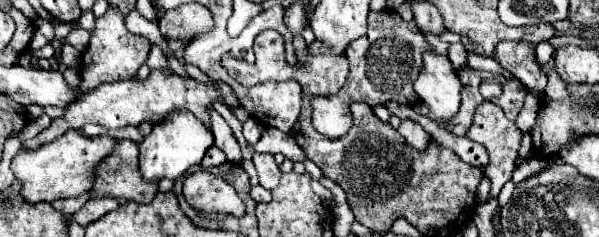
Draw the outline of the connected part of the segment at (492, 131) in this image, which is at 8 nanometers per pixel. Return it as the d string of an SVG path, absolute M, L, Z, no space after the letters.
M482 102L478 108L476 108L476 114L474 114L474 122L470 126L470 130L466 132L466 138L482 144L490 156L490 162L488 166L484 168L484 174L490 178L492 182L492 190L490 190L490 196L498 196L502 186L512 178L512 172L516 168L516 158L518 157L518 150L521 146L523 138L522 130L518 130L516 122L508 120L504 110L492 102Z

